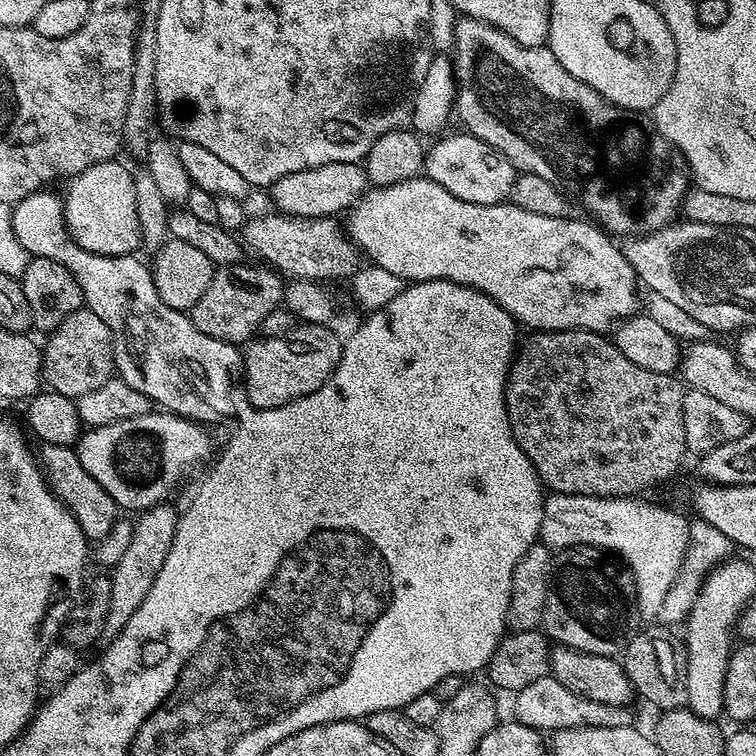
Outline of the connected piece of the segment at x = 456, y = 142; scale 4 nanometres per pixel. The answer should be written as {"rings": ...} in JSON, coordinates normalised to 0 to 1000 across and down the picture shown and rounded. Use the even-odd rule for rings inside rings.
{"rings":[[[612,179],[593,180],[579,187],[573,196],[570,192],[561,208],[560,231],[579,241],[579,246],[595,251],[601,262],[611,262],[611,267],[659,270],[671,266],[677,258],[685,224],[659,198],[653,198],[653,193],[638,188],[638,183]]]}

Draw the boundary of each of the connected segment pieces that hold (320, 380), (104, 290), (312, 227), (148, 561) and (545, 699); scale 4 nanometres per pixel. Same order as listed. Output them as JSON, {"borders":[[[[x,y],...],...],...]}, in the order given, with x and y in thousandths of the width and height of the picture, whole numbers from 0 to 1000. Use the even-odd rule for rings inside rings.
{"borders":[[[[398,427],[377,444],[335,448],[327,456],[328,467],[323,471],[323,497],[320,492],[320,513],[325,520],[325,529],[328,524],[327,533],[336,540],[366,540],[426,512],[447,484],[452,464],[451,446],[444,446],[439,437],[433,429]]],[[[54,251],[25,265],[16,275],[16,298],[19,299],[21,313],[29,320],[29,325],[38,336],[42,339],[54,339],[56,341],[66,341],[71,347],[87,352],[93,357],[93,362],[101,365],[103,378],[111,390],[114,406],[124,415],[130,415],[130,421],[135,421],[135,426],[140,426],[140,431],[146,431],[146,437],[148,438],[148,462],[153,466],[153,492],[156,493],[157,501],[165,503],[172,511],[177,511],[177,516],[193,521],[202,536],[210,537],[216,544],[230,545],[246,550],[251,556],[263,557],[266,554],[265,545],[270,550],[278,549],[284,540],[291,545],[302,545],[307,540],[307,529],[315,528],[316,524],[319,528],[320,513],[319,509],[313,507],[313,493],[312,497],[307,493],[307,470],[315,466],[313,456],[300,455],[288,447],[278,447],[278,442],[267,442],[267,437],[262,437],[262,431],[257,431],[257,426],[249,413],[237,413],[225,405],[220,405],[220,399],[214,399],[214,394],[209,394],[209,384],[201,372],[200,353],[197,353],[194,348],[189,349],[183,341],[184,337],[131,339],[130,336],[114,331],[108,325],[103,325],[103,320],[98,320],[95,317],[95,311],[90,308],[90,300],[85,298],[85,266],[78,258],[73,259],[69,251]]],[[[358,283],[360,286],[339,286],[327,292],[320,302],[320,323],[329,335],[345,339],[348,348],[361,352],[372,361],[378,360],[380,366],[390,370],[444,370],[448,365],[463,368],[479,352],[479,335],[471,327],[464,312],[454,300],[444,298],[439,288],[422,286],[421,288],[405,288],[403,286],[377,286],[374,283]]],[[[218,664],[187,677],[175,693],[172,722],[161,731],[161,738],[146,754],[146,807],[140,812],[140,832],[152,839],[172,820],[177,807],[193,796],[193,786],[198,786],[198,775],[204,775],[204,765],[209,765],[209,754],[214,754],[214,743],[220,743],[220,733],[225,733],[225,722],[230,717],[235,677]]],[[[728,892],[712,897],[712,902],[701,902],[701,907],[690,907],[690,913],[681,915],[679,926],[683,926],[677,931],[681,956],[701,960],[716,971],[742,968],[750,963],[806,963],[837,956],[829,935],[813,937],[780,923],[770,923],[759,918],[759,913],[749,913],[749,907]]]]}

